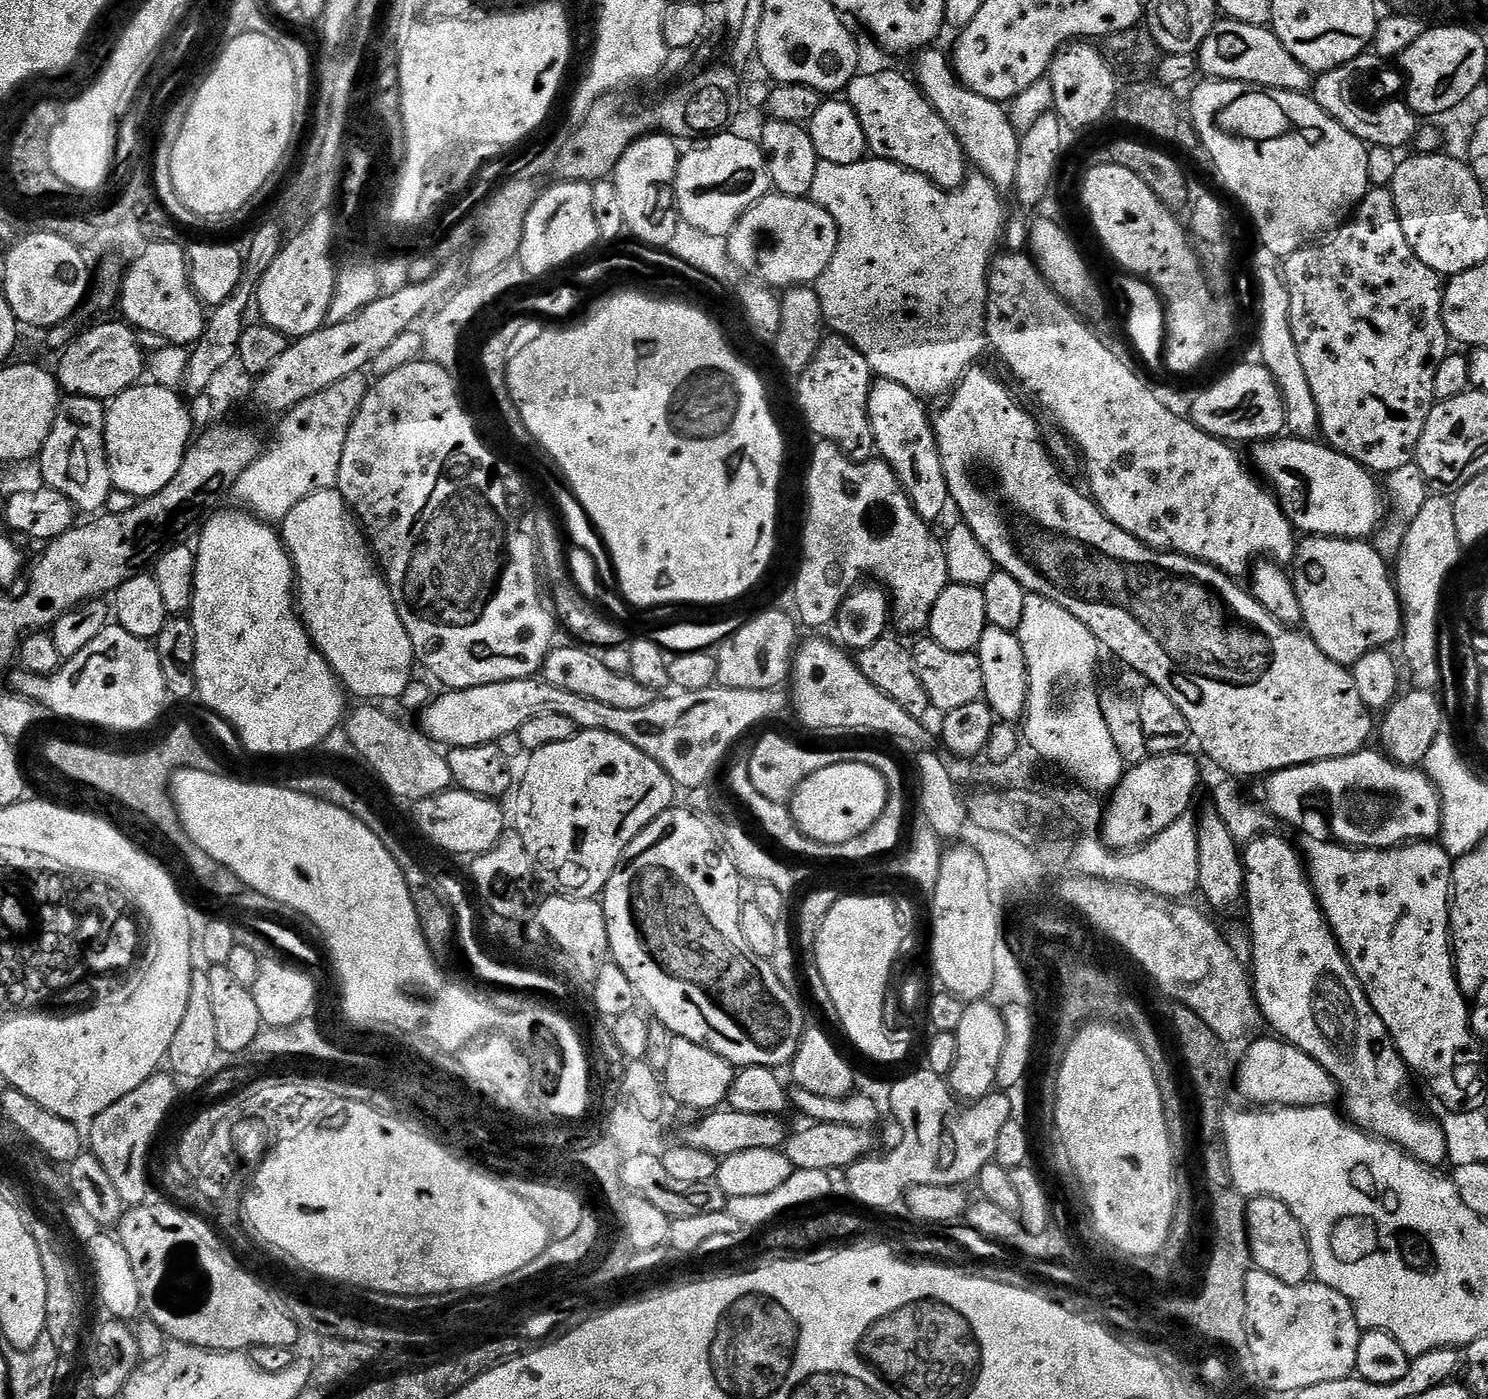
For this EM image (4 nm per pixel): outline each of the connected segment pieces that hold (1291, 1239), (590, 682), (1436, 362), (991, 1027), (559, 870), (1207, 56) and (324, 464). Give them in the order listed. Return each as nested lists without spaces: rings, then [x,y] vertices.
[[[1253,1196],[1247,1201],[1248,1245],[1252,1251],[1250,1260],[1261,1272],[1278,1278],[1287,1284],[1306,1284],[1313,1279],[1312,1255],[1308,1239],[1294,1214],[1281,1200],[1269,1196]]]
[[[572,644],[560,647],[553,646],[544,660],[542,678],[550,682],[550,686],[570,690],[570,694],[582,694],[582,698],[594,698],[594,702],[606,702],[606,706],[614,706],[614,710],[642,710],[642,706],[652,704],[653,689],[642,686],[642,682],[627,674],[614,674],[614,670],[602,666],[595,651],[584,646],[575,648]]]
[[[1373,187],[1364,195],[1364,199],[1355,209],[1354,218],[1341,223],[1327,238],[1313,242],[1307,248],[1300,248],[1294,254],[1290,254],[1283,264],[1283,280],[1290,296],[1289,322],[1298,355],[1302,360],[1302,368],[1306,370],[1307,381],[1310,382],[1311,393],[1314,396],[1314,402],[1317,403],[1323,443],[1336,452],[1346,454],[1373,474],[1381,474],[1380,472],[1389,474],[1413,463],[1418,438],[1422,438],[1426,418],[1430,414],[1432,405],[1437,403],[1434,394],[1434,374],[1438,374],[1438,366],[1442,366],[1444,359],[1450,355],[1450,348],[1448,348],[1450,337],[1444,325],[1445,285],[1442,283],[1441,276],[1434,270],[1430,270],[1430,266],[1426,266],[1426,262],[1422,262],[1418,254],[1414,254],[1410,242],[1406,242],[1406,234],[1402,234],[1398,210],[1394,206],[1391,191],[1387,187]]]
[[[987,999],[969,1003],[965,1007],[962,1022],[956,1031],[958,1054],[954,1058],[950,1087],[964,1102],[981,1100],[996,1088],[998,1058],[1002,1058],[1002,1046],[1006,1046],[1006,1026],[1003,1011],[988,1003]]]
[[[580,730],[566,742],[554,742],[554,746],[542,746],[527,758],[529,760],[528,765],[524,768],[524,777],[521,780],[519,777],[518,787],[514,792],[514,797],[516,796],[514,828],[521,835],[526,854],[532,860],[535,875],[541,881],[544,879],[552,890],[565,896],[578,900],[591,900],[599,897],[610,882],[610,874],[614,874],[618,862],[624,858],[624,852],[630,846],[630,842],[634,842],[634,838],[638,838],[638,834],[646,826],[650,826],[650,822],[654,822],[663,812],[667,812],[669,808],[673,807],[675,800],[672,799],[675,798],[676,792],[678,793],[677,785],[673,784],[670,777],[662,770],[662,766],[658,766],[658,762],[654,762],[654,758],[642,754],[642,750],[638,750],[638,746],[630,746],[630,742],[626,742],[626,738],[618,738],[609,732]]]
[[[1227,18],[1217,19],[1206,42],[1202,42],[1198,53],[1198,68],[1208,78],[1237,80],[1243,84],[1257,84],[1263,88],[1277,88],[1287,92],[1307,93],[1313,87],[1314,76],[1301,66],[1282,46],[1271,27],[1250,26]]]
[[[355,372],[306,398],[300,404],[283,413],[280,425],[276,428],[276,437],[272,440],[272,445],[265,447],[256,459],[234,482],[230,489],[230,497],[237,509],[247,510],[258,519],[265,522],[282,522],[302,498],[306,498],[315,492],[321,492],[327,488],[336,488],[340,482],[340,467],[342,466],[342,450],[346,450],[346,434],[350,434],[350,426],[362,406],[370,387],[370,380],[364,372]]]

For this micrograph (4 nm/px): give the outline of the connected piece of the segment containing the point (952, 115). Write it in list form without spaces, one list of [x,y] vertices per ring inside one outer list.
[[[924,50],[915,57],[915,83],[925,98],[932,103],[936,113],[944,119],[946,126],[950,126],[950,130],[958,138],[969,165],[996,188],[1012,190],[1018,169],[1021,133],[1012,123],[1009,109],[1001,101],[974,94],[974,90],[970,90],[956,77],[949,53],[932,51],[936,50]]]

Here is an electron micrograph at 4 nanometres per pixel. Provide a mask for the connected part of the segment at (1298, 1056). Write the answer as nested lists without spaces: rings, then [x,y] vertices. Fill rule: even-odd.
[[[1279,1038],[1256,1040],[1248,1048],[1244,1061],[1234,1076],[1234,1084],[1252,1106],[1279,1106],[1281,1108],[1318,1108],[1335,1105],[1338,1100],[1336,1080],[1310,1054],[1298,1050]]]

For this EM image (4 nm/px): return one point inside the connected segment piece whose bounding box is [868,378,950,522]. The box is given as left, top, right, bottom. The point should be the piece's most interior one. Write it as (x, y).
(905, 440)

